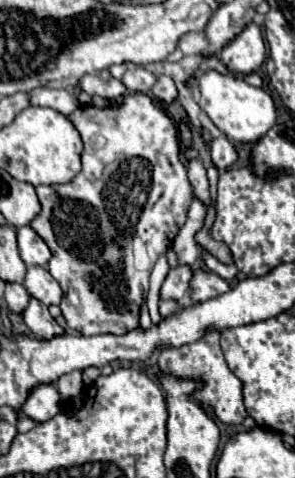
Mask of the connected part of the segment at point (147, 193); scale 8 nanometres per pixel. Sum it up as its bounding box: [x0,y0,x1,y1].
[31,93,195,335]

